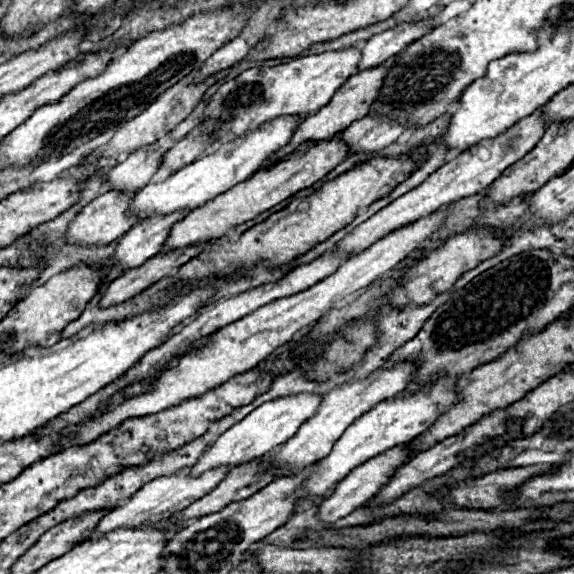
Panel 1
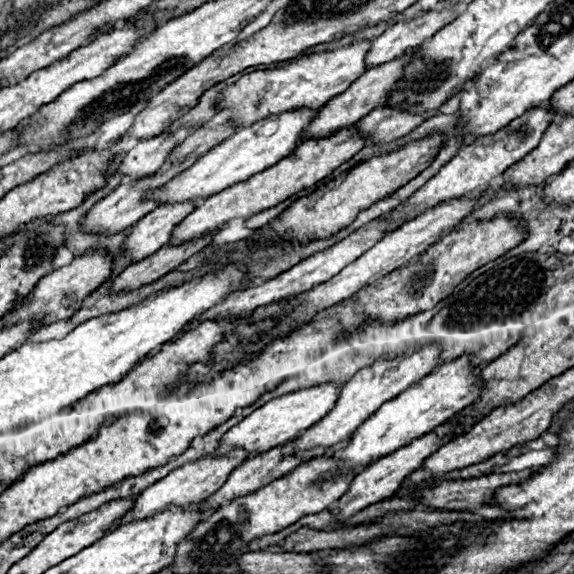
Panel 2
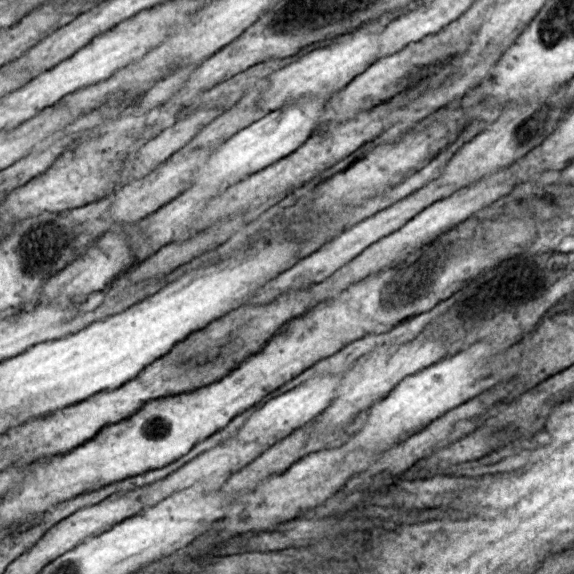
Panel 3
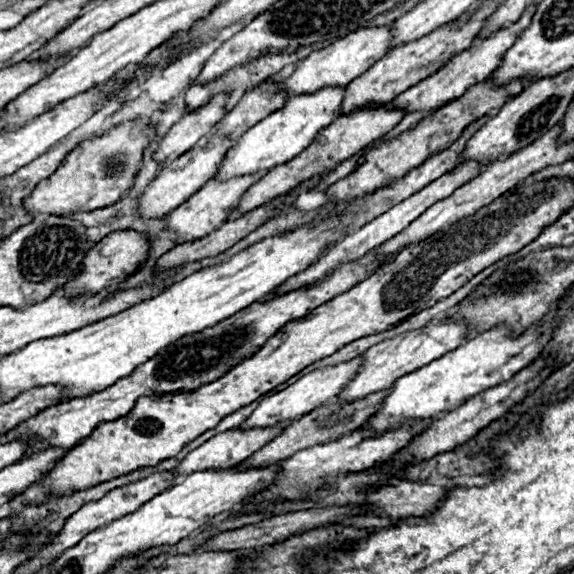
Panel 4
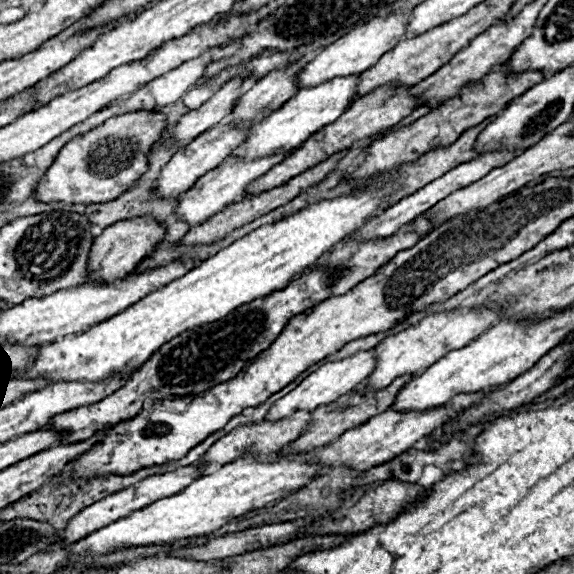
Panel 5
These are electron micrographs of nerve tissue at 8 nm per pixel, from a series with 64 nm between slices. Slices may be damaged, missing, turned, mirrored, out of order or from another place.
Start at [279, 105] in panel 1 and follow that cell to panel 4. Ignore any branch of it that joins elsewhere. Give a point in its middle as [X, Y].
[352, 56]

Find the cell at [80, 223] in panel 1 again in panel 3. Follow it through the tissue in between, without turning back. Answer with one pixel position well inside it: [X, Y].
[144, 195]

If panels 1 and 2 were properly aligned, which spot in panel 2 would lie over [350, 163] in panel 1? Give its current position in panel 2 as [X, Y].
[352, 165]

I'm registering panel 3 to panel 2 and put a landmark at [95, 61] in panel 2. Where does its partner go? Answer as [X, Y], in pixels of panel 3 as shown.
[99, 63]

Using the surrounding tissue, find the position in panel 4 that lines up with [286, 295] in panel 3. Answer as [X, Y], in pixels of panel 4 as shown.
[286, 300]

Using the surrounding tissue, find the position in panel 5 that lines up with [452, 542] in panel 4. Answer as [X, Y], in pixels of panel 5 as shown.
[449, 534]

